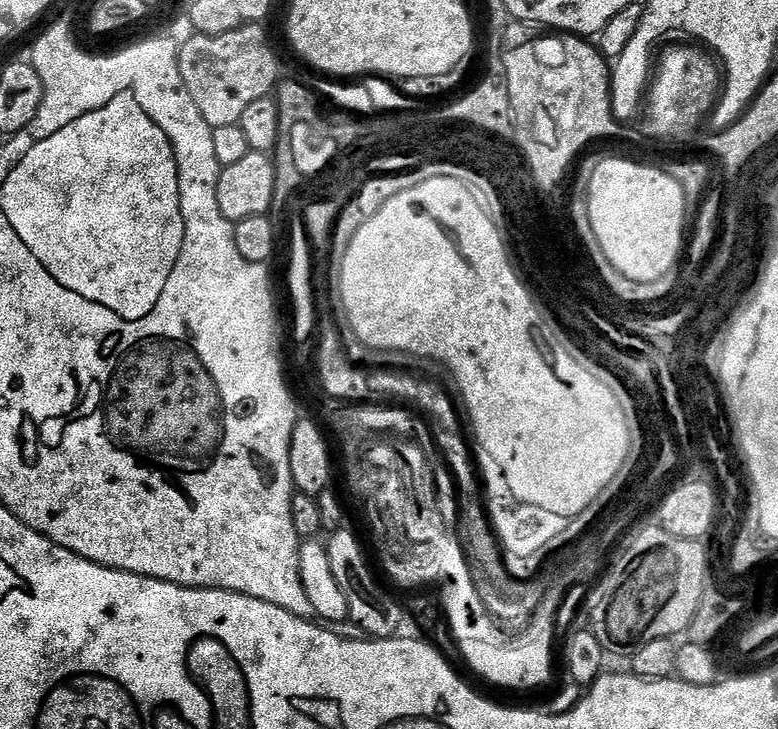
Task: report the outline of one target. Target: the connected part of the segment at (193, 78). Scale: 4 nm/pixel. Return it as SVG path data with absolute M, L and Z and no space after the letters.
M255 23L217 36L192 34L184 45L179 45L182 82L194 106L198 106L198 114L206 118L212 129L239 124L246 106L263 96L272 96L281 79L276 52L260 28L263 27Z

